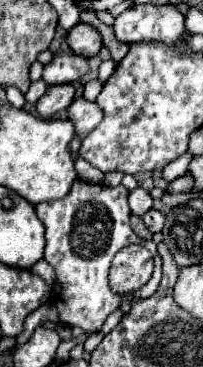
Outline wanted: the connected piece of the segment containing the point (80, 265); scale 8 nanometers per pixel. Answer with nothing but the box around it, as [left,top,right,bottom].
[35,179,161,331]

